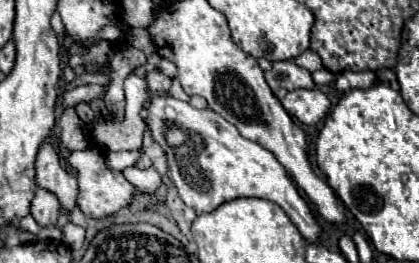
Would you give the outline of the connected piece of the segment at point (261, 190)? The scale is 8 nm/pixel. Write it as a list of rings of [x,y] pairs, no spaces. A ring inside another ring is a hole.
[[[169,94],[153,96],[149,102],[147,124],[153,132],[155,142],[159,142],[167,152],[169,174],[179,190],[181,200],[197,214],[213,212],[221,204],[237,198],[263,198],[279,204],[307,242],[321,240],[323,230],[313,216],[309,202],[301,196],[281,162],[257,142],[243,138],[231,122],[227,122],[211,108],[197,110],[189,102],[175,100]],[[171,128],[183,130],[187,134],[187,140],[171,146],[167,142],[167,132]]]

